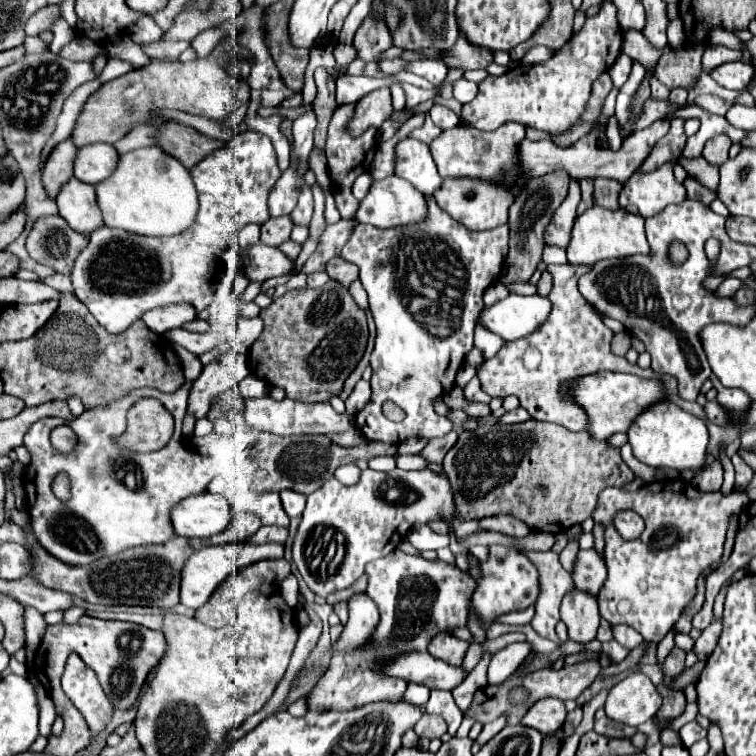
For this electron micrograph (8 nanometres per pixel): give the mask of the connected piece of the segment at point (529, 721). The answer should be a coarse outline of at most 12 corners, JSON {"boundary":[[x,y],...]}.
{"boundary":[[543,699],[523,717],[523,725],[553,733],[567,717],[565,703]]}

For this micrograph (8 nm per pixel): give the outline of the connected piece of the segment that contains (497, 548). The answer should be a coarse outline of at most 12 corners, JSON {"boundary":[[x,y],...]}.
{"boundary":[[493,545],[473,609],[485,629],[527,609],[539,575],[525,553]]}

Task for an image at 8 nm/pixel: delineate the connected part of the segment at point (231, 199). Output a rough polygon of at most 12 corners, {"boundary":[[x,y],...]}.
{"boundary":[[253,131],[191,177],[199,215],[159,239],[103,227],[71,281],[113,335],[197,313],[245,225],[267,221],[275,149]]}

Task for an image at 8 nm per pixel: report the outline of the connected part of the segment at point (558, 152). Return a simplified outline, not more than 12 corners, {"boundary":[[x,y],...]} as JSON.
{"boundary":[[668,120],[626,138],[619,151],[597,147],[597,131],[567,149],[523,141],[523,169],[539,177],[625,183],[669,129]]}

